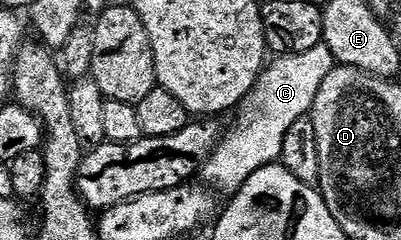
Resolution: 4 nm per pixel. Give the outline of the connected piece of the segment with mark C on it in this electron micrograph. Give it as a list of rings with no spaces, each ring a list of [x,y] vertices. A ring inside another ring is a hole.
[[[323,43],[310,51],[285,53],[275,60],[261,73],[252,92],[243,102],[236,126],[221,136],[216,150],[205,163],[202,170],[205,186],[213,190],[221,189],[225,195],[231,195],[244,186],[254,171],[277,164],[282,155],[286,131],[290,131],[298,119],[311,114],[314,99],[318,99],[318,87],[322,87],[322,79],[326,79],[334,67],[332,52]]]

